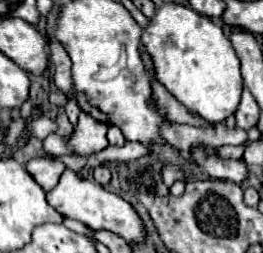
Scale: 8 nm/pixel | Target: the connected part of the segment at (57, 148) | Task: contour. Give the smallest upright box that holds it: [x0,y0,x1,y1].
[44,113,108,157]

